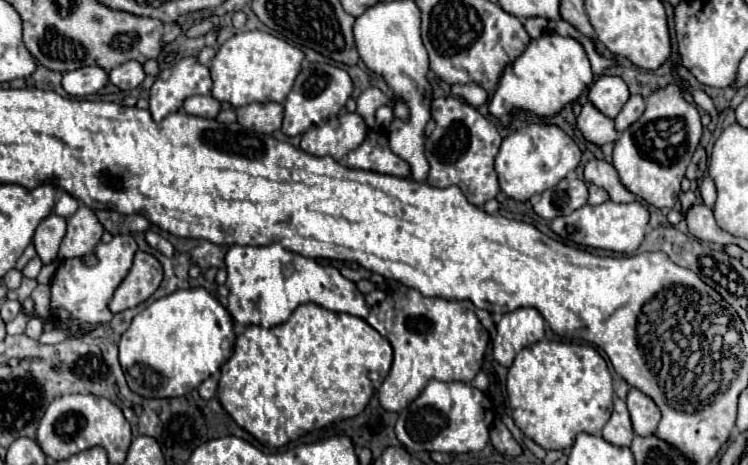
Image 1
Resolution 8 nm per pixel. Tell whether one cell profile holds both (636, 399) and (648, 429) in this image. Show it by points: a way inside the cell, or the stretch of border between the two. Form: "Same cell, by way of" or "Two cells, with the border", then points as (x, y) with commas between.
Same cell, by way of (639, 419)

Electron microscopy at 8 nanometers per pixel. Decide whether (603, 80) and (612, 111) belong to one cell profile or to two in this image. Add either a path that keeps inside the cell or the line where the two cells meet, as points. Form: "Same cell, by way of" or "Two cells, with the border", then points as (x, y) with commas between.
Same cell, by way of (615, 89)

